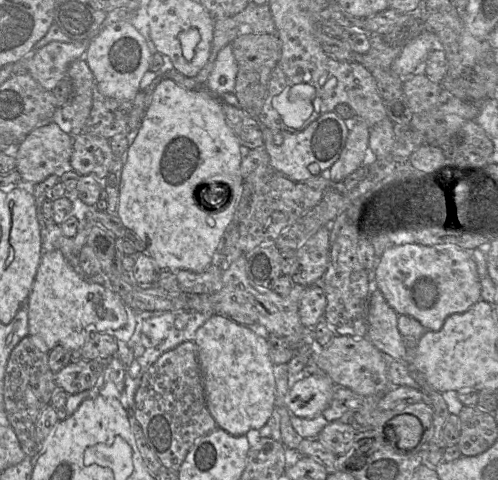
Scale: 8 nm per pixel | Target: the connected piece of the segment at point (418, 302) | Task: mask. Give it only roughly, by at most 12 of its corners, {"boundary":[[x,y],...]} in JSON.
{"boundary":[[407,243],[377,259],[373,288],[430,331],[481,299],[454,244]]}

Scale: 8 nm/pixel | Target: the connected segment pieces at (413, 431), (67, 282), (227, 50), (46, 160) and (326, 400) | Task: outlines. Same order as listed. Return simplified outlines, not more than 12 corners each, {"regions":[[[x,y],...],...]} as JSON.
{"regions":[[[402,414],[383,429],[388,441],[404,452],[419,445],[420,420]],[[43,253],[27,301],[28,336],[45,353],[80,350],[131,311]],[[233,47],[218,52],[205,87],[217,97],[235,89]],[[48,121],[13,150],[32,186],[71,170],[72,135]],[[325,374],[295,382],[290,413],[311,419],[329,407],[336,386]]]}

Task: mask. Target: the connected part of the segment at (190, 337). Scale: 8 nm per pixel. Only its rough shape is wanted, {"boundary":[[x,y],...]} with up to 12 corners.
{"boundary":[[139,314],[128,341],[120,402],[128,412],[148,368],[194,341],[211,315]]}

